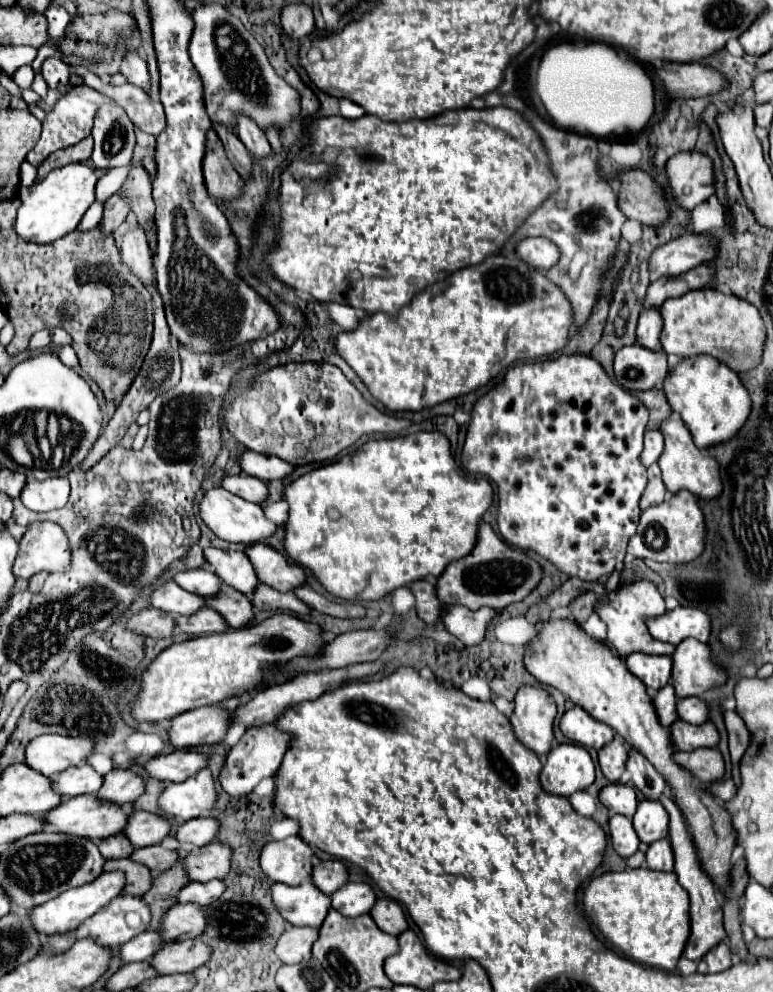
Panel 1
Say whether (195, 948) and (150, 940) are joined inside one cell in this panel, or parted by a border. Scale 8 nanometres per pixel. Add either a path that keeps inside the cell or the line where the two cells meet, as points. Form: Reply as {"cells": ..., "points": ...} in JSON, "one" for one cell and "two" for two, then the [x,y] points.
{"cells":"two","points":[[151,962],[151,959],[153,959],[153,957],[159,951],[162,951],[165,948],[167,942]]}

